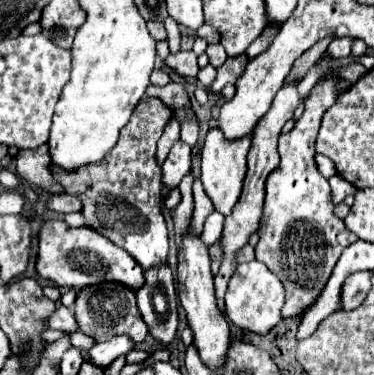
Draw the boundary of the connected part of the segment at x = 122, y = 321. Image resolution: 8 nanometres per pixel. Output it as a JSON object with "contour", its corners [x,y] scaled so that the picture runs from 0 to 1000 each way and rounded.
{"contour":[[[273,755],[257,765],[230,765],[209,781],[203,797],[203,819],[198,819],[198,840],[209,856],[209,872],[219,888],[230,888],[235,899],[246,899],[251,909],[273,915],[289,909],[310,893],[342,893],[353,904],[358,920],[380,915],[396,893],[396,872],[374,845],[374,829],[364,819],[364,792],[358,776],[348,776],[332,760],[310,760],[310,755]]]}

